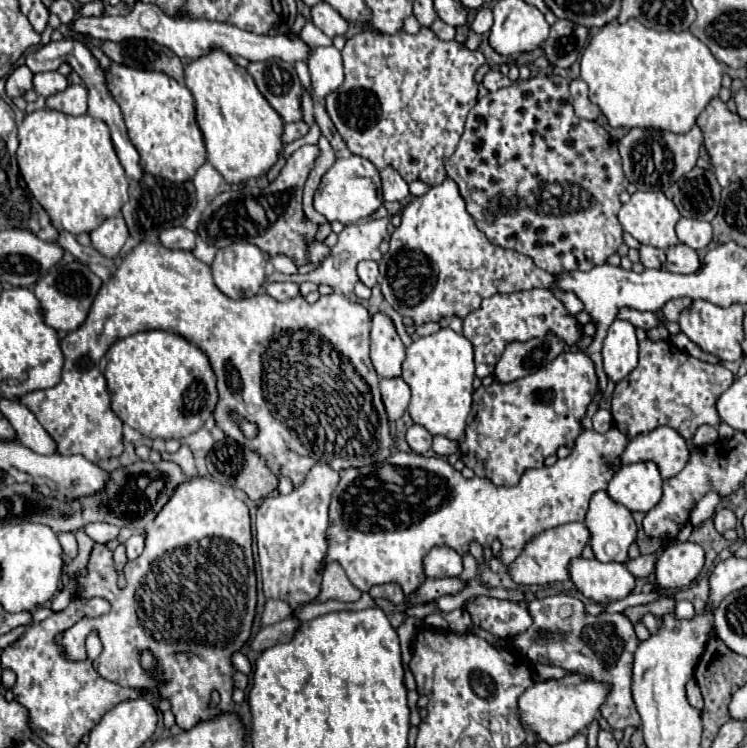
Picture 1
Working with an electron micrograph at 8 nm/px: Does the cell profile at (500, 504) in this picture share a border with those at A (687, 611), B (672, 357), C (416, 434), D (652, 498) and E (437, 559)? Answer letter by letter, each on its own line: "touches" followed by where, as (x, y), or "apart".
A: apart
B: touches (622, 432)
C: touches (421, 454)
D: touches (612, 477)
E: touches (433, 548)

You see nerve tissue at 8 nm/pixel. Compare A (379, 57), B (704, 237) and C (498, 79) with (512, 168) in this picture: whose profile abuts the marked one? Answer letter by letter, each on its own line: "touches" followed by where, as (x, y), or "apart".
A: touches (460, 136)
B: apart
C: touches (499, 88)

